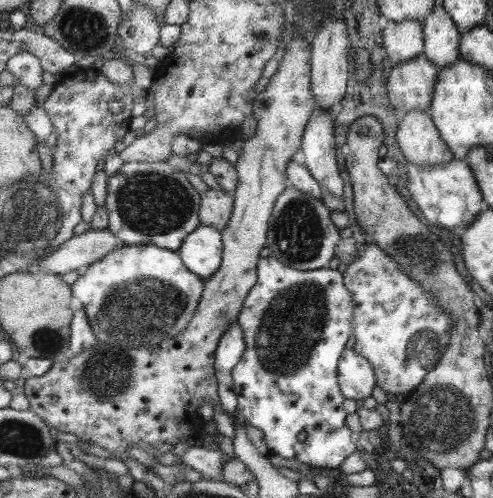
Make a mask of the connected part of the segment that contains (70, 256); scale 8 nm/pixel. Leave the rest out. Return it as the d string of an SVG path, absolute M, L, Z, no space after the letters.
M90 228L81 235L73 236L73 239L65 242L49 256L41 258L37 266L56 275L77 269L84 271L121 246L124 246L123 242L109 228L97 230Z

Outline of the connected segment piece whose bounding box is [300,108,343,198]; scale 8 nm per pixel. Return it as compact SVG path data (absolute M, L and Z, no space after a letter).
M319 108L319 112L312 119L309 119L307 122L307 126L305 126L304 136L300 141L300 149L303 152L304 156L304 167L307 169L307 172L313 176L313 178L318 182L321 188L325 188L329 194L333 194L337 198L341 198L341 178L339 178L339 172L337 172L337 164L335 164L335 148L336 148L336 136L333 136L333 128L331 128L331 118L329 118L329 114L327 111L330 110L321 110Z

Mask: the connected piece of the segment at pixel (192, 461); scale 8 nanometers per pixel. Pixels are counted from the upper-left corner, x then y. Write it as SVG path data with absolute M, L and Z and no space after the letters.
M199 446L189 448L179 455L179 462L199 472L200 480L222 481L221 453L210 451Z

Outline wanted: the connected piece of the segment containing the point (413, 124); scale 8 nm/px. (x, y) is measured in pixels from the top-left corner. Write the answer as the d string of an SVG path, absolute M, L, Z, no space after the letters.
M425 111L405 113L395 131L397 146L407 163L435 165L448 163L453 153L445 145L435 122Z

